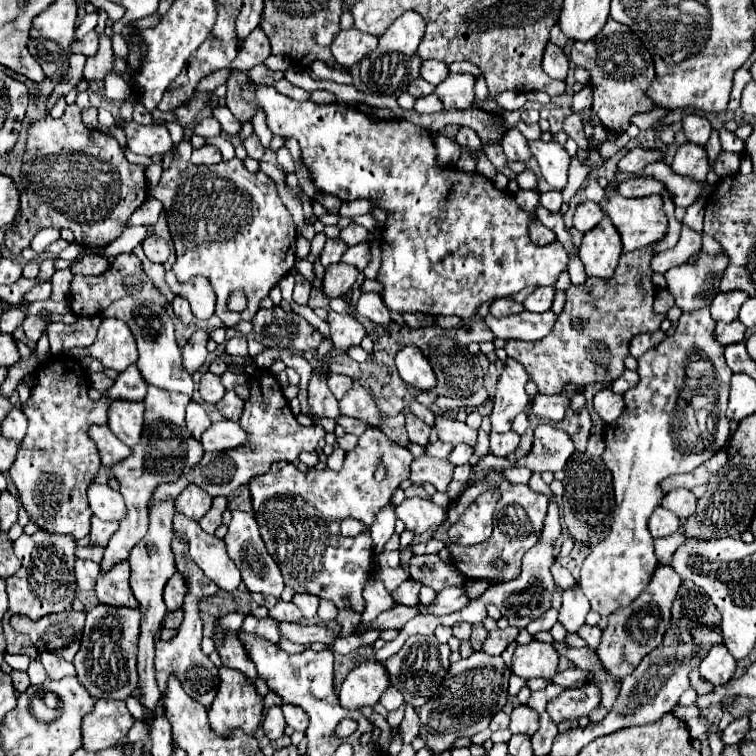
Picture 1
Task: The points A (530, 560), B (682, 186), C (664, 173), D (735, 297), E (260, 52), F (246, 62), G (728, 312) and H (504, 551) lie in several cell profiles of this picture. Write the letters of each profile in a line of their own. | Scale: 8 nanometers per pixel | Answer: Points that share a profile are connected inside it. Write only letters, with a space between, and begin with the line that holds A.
A
B C
D G
E F
H

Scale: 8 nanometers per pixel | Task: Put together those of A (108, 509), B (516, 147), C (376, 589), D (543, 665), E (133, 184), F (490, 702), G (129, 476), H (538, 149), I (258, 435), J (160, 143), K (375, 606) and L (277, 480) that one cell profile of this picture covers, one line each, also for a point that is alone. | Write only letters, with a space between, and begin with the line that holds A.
A
B
C K
D
E
F
G
H
I
J
L

